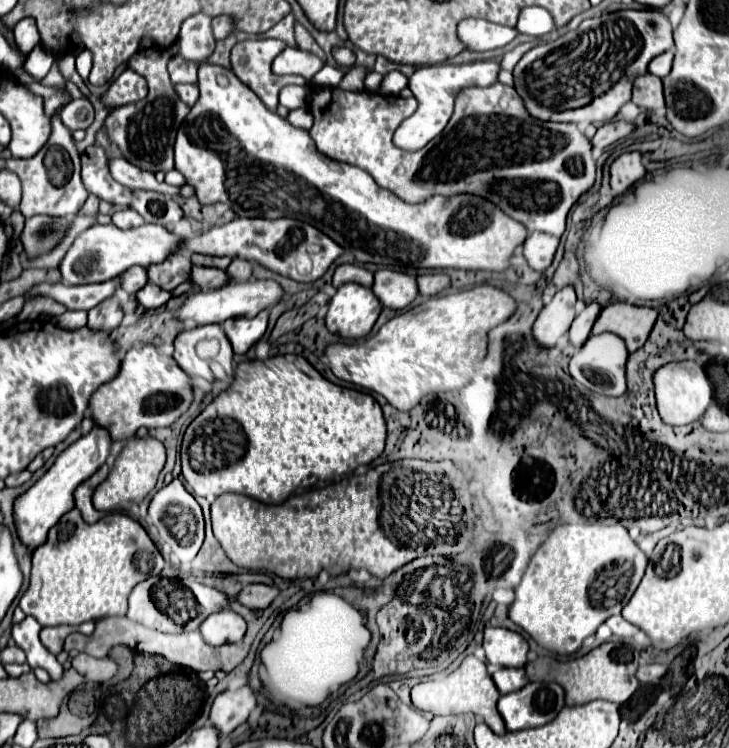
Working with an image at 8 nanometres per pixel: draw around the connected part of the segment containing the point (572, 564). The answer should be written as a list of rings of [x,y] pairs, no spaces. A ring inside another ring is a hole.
[[[585,519],[574,521],[573,525],[557,525],[547,541],[535,551],[521,583],[515,587],[515,601],[509,607],[509,619],[525,629],[541,647],[559,655],[571,655],[605,619],[621,613],[643,579],[645,567],[647,555],[621,525],[597,525]]]

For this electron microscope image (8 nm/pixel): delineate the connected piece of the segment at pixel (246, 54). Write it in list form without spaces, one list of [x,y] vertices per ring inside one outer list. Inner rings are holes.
[[[247,39],[247,41],[241,41],[233,47],[231,51],[231,65],[239,65],[239,79],[241,83],[245,83],[263,103],[269,111],[275,111],[277,109],[277,97],[279,97],[279,91],[285,87],[285,85],[303,85],[303,77],[299,75],[285,75],[285,77],[279,77],[279,75],[273,75],[271,73],[271,63],[273,59],[285,49],[287,45],[279,39]]]

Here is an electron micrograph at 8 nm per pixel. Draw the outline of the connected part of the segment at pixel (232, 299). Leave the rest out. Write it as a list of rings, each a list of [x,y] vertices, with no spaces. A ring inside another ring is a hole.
[[[267,279],[267,281],[245,281],[245,283],[231,283],[221,289],[213,291],[199,291],[191,293],[183,305],[175,311],[177,321],[189,321],[193,319],[197,325],[207,325],[207,323],[223,323],[231,317],[255,317],[259,311],[267,309],[275,301],[283,297],[283,289],[279,283]]]

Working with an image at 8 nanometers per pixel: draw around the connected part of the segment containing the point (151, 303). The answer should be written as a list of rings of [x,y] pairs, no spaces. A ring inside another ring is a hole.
[[[147,283],[141,291],[137,291],[137,301],[147,309],[159,309],[171,299],[169,291],[163,291],[161,287],[155,287],[153,283]]]

